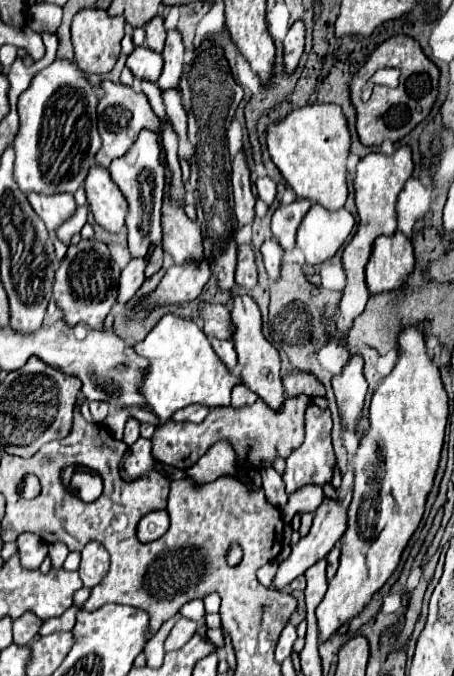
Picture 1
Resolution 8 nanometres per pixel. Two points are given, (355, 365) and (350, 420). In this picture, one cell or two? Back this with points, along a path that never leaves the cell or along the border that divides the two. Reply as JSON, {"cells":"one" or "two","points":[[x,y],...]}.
{"cells":"one","points":[[355,393]]}

